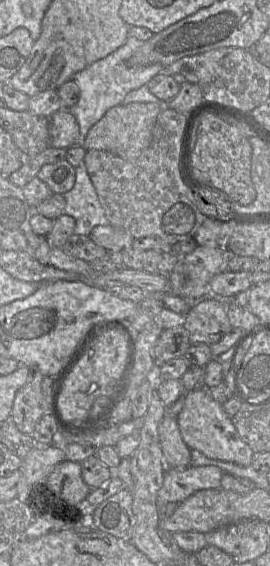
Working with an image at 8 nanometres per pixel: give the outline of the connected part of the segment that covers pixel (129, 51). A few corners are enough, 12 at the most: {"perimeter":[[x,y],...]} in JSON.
{"perimeter":[[128,36],[75,73],[81,144],[91,127],[157,74],[159,63],[128,67],[144,41]]}

